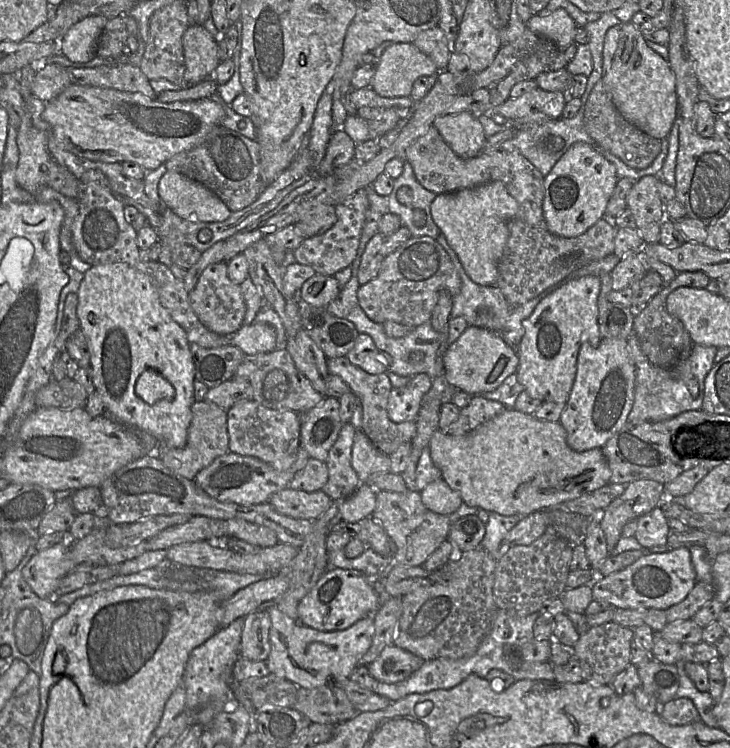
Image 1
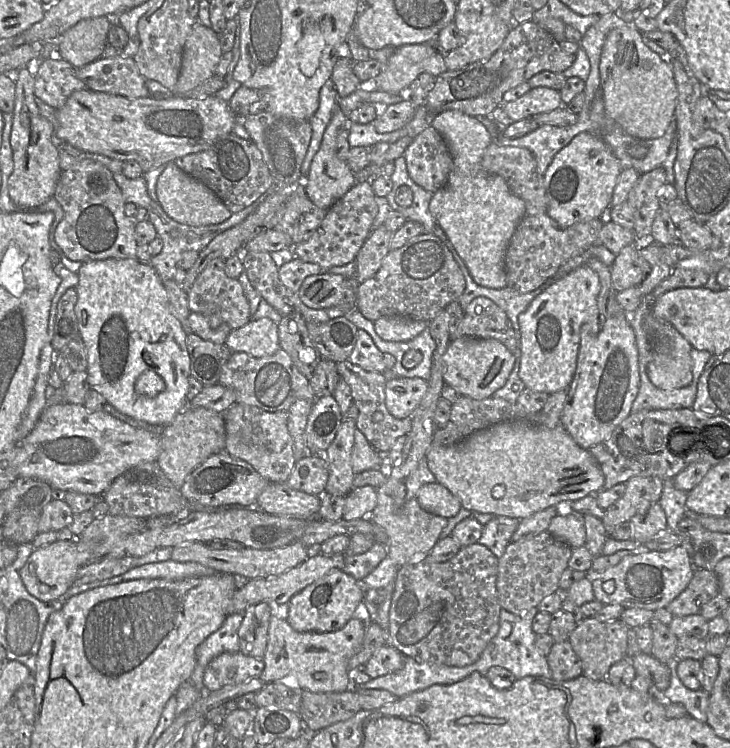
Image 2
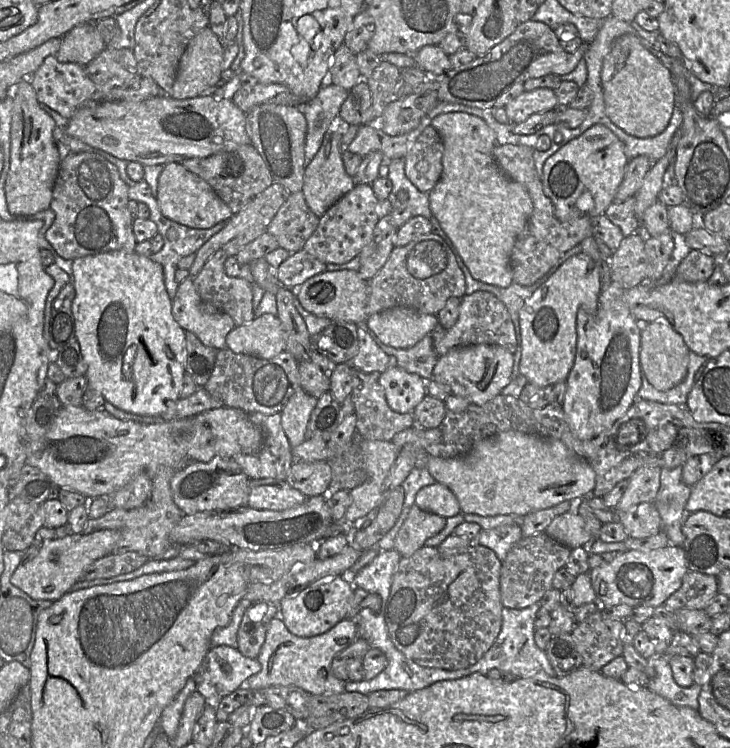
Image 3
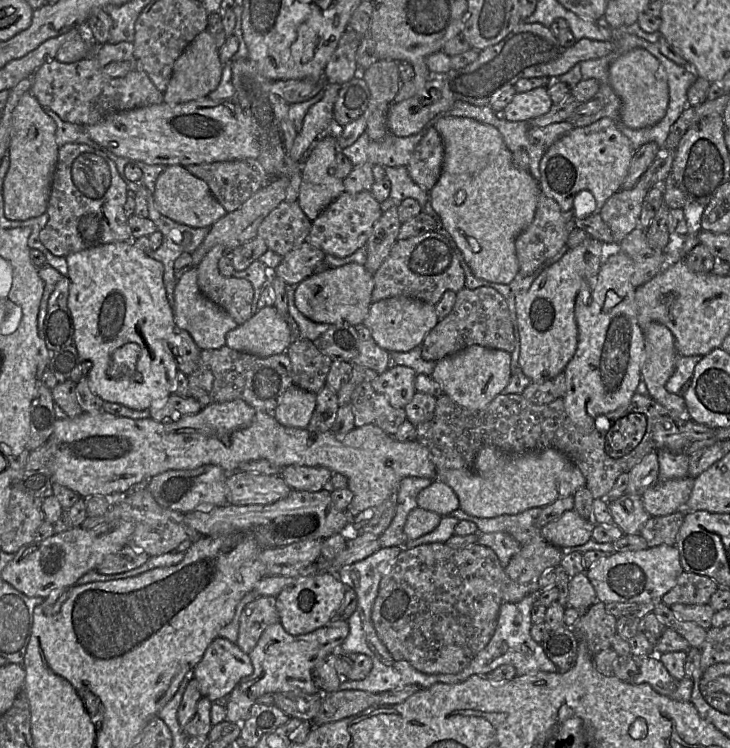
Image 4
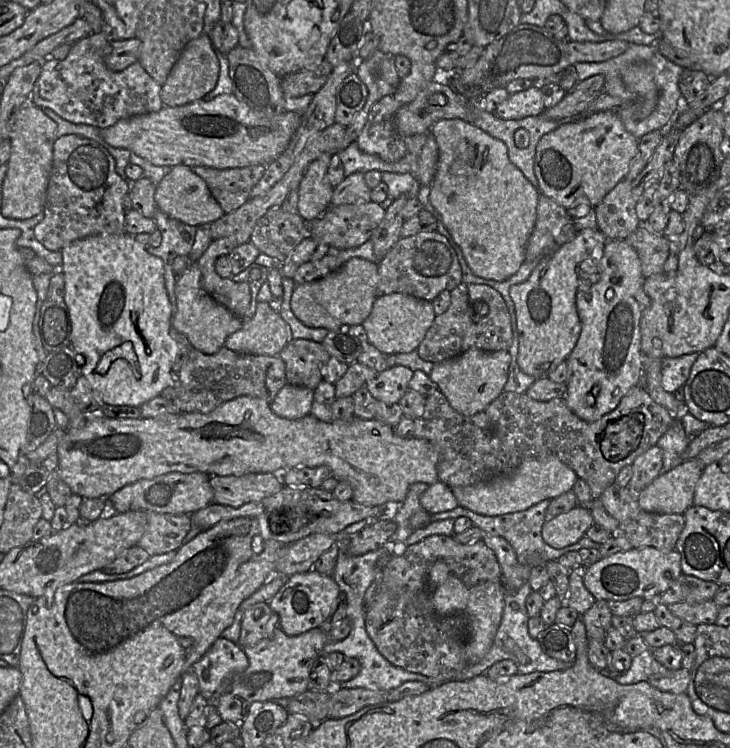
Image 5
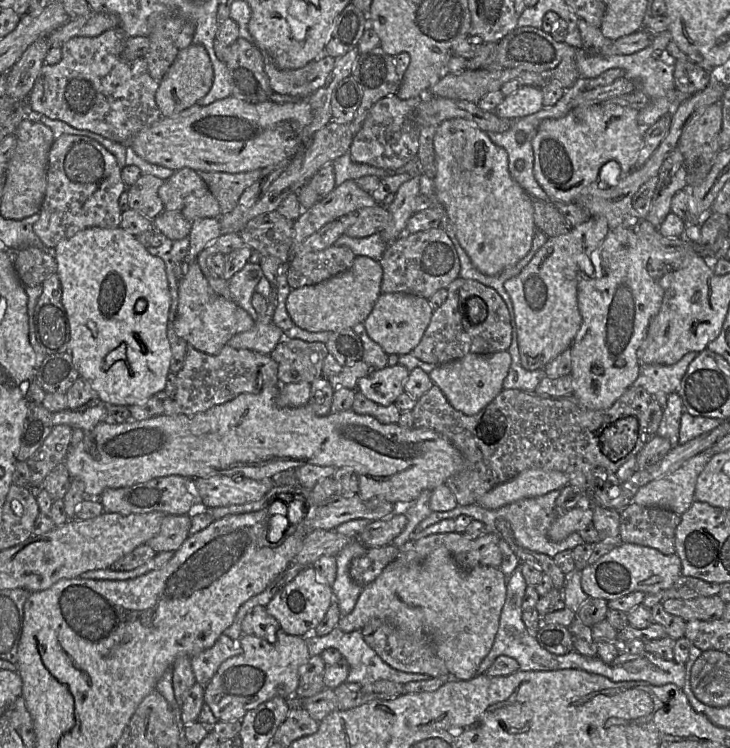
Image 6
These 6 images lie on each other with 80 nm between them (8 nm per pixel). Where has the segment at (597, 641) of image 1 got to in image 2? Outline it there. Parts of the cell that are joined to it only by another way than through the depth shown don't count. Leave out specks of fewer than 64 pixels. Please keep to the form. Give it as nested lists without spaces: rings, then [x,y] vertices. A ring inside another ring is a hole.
[[[595,617],[581,620],[569,637],[569,642],[582,662],[583,675],[591,680],[604,680],[612,665],[627,657],[627,635],[630,627],[621,620],[601,622]]]

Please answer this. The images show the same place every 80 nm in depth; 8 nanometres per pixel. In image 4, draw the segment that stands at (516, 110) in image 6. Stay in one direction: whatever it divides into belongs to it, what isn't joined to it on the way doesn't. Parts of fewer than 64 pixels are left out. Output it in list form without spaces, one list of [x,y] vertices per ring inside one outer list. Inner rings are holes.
[[[546,87],[516,93],[503,112],[508,121],[528,121],[546,114],[553,103]]]

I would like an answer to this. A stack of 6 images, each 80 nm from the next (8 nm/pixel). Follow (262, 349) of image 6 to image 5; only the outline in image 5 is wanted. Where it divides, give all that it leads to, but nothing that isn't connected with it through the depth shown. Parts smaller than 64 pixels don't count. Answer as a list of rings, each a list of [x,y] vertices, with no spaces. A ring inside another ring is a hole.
[[[257,302],[256,313],[242,328],[227,337],[224,345],[235,352],[278,356],[293,339],[288,324],[272,302]]]

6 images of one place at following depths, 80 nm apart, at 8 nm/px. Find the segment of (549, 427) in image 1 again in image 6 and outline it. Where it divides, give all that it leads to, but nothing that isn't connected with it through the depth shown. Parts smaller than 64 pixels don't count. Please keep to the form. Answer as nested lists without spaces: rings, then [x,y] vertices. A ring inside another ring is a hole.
[[[537,468],[526,469],[485,493],[479,498],[477,504],[486,509],[497,509],[520,499],[561,490],[568,483],[568,475],[564,472]]]

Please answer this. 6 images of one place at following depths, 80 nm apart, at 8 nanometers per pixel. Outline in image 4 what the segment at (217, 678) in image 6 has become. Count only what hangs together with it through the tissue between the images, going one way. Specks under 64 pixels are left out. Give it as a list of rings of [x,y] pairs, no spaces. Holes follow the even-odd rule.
[[[280,621],[269,625],[255,648],[248,654],[253,673],[243,678],[224,700],[226,721],[242,724],[249,717],[250,709],[264,694],[279,692],[322,693],[316,686],[313,671],[328,655],[342,653],[340,646],[350,632],[348,621],[329,623],[313,632],[293,636],[285,631]]]

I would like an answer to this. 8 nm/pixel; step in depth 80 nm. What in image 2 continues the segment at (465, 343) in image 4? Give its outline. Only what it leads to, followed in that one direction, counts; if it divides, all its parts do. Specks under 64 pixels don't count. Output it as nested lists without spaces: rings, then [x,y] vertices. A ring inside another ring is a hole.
[[[479,296],[463,309],[463,319],[453,339],[468,336],[480,339],[496,339],[509,351],[515,351],[515,333],[506,313],[491,299]]]

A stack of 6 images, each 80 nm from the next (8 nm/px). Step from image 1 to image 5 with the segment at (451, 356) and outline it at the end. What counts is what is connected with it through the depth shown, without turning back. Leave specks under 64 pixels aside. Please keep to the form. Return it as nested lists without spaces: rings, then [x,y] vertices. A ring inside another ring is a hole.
[[[472,348],[457,357],[434,363],[429,377],[454,410],[465,416],[473,416],[484,410],[504,391],[510,363],[511,356],[508,351]]]

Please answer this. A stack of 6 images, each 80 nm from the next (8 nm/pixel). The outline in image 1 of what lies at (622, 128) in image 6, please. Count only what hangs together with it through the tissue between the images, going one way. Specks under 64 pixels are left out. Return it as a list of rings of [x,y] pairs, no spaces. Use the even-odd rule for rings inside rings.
[[[585,142],[574,143],[544,178],[543,215],[548,230],[572,238],[605,217],[607,203],[618,182],[616,167]]]

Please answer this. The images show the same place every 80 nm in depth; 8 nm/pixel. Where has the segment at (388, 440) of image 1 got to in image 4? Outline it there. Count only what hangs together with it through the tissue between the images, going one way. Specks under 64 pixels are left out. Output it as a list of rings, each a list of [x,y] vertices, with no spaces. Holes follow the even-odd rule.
[[[370,381],[360,383],[351,398],[355,427],[372,424],[393,437],[407,419],[404,408],[394,408],[388,399],[377,393]]]

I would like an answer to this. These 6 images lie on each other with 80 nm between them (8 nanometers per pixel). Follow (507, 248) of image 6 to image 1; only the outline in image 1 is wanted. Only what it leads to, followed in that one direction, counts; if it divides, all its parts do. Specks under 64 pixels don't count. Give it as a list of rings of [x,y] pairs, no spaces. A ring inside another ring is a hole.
[[[469,112],[439,116],[433,121],[433,126],[461,158],[478,156],[487,140],[478,118]],[[501,181],[437,194],[430,206],[433,221],[457,254],[471,280],[482,286],[494,286],[498,264],[509,238],[509,222],[518,211],[518,202]]]

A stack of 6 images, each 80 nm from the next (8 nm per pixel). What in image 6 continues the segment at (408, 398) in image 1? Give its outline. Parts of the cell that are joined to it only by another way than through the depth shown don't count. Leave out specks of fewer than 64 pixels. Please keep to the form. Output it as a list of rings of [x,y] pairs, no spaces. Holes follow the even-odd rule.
[[[400,364],[372,370],[368,376],[359,379],[356,390],[379,405],[389,406],[404,392],[409,373],[410,371]]]

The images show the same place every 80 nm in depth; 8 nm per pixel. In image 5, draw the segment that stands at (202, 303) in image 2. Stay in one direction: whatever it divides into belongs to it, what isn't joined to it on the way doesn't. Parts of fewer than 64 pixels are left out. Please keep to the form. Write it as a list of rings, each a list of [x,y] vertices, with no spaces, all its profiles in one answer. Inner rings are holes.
[[[228,238],[212,240],[208,248],[198,259],[203,289],[219,304],[235,315],[243,318],[251,302],[251,290],[246,282],[235,282],[222,278],[215,271],[215,262],[219,256],[227,256],[235,247]]]

